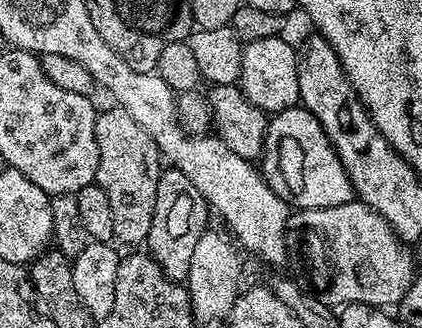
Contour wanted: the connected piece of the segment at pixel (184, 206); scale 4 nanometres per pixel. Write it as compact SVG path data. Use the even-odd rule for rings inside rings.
M167 166L159 173L157 198L153 206L153 222L145 241L146 251L165 270L170 280L186 281L189 262L201 234L209 227L209 205L201 198L201 190L181 174L181 170Z

